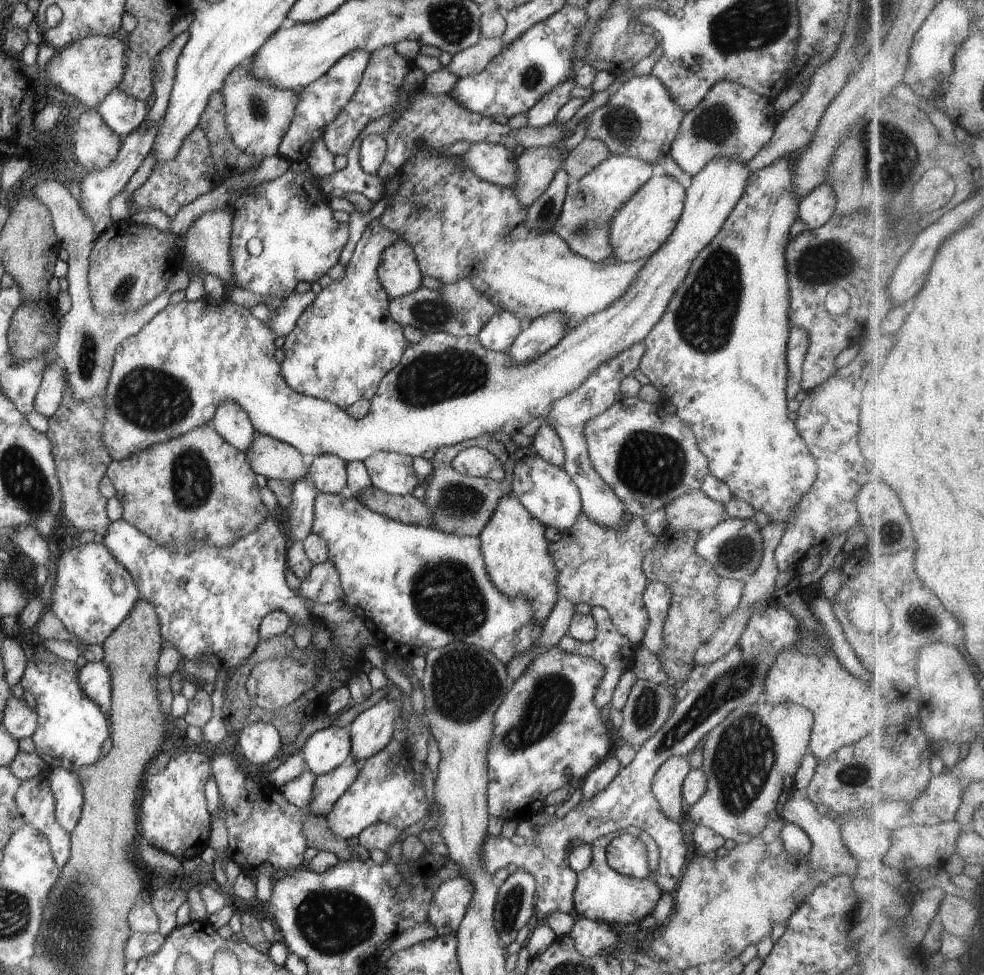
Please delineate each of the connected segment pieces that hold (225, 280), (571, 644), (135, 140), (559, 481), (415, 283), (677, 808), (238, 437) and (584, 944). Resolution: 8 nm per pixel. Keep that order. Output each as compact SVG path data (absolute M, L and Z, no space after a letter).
M230 210L212 211L204 213L200 219L188 229L184 258L188 259L191 267L197 270L206 270L210 274L220 278L226 291L235 286L233 279L233 266L231 255L231 232L233 212Z
M599 607L595 609L594 614L597 621L597 636L594 640L591 640L590 642L580 642L566 634L559 640L557 645L566 652L590 657L596 660L601 666L604 666L604 676L602 676L600 686L596 688L593 697L594 704L602 710L602 708L611 702L614 688L616 688L616 684L618 684L618 680L620 680L622 674L631 671L633 668L636 646L616 628L608 611Z
M144 122L132 134L122 139L118 156L114 158L112 164L107 168L90 170L91 172L88 172L84 178L80 179L80 198L78 199L78 204L80 204L80 208L83 208L84 214L90 219L90 222L94 224L96 235L102 235L102 232L106 232L113 226L112 218L110 218L110 200L124 190L124 186L128 184L130 178L134 176L134 173L147 158L150 150L152 150L156 132L158 132L158 123L146 126L146 122Z
M528 454L516 462L511 485L512 494L516 495L516 498L527 508L527 512L545 527L553 526L563 532L572 528L582 513L581 494L572 477L567 474L563 466L550 464L538 454Z
M398 239L384 249L377 280L390 299L410 294L423 286L416 253L406 239Z
M686 756L669 758L655 772L652 792L659 800L661 811L672 820L682 821L686 812L681 788L686 775L691 771Z
M232 401L219 404L210 424L226 442L240 452L245 452L256 434L248 413Z
M576 918L572 932L568 936L572 938L576 951L589 958L600 954L606 948L616 946L620 934L606 922Z

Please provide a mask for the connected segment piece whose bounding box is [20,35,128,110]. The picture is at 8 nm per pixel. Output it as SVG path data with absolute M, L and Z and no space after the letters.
M91 35L80 38L62 50L58 51L53 60L46 64L44 72L40 72L40 64L26 66L20 60L20 72L24 76L34 79L35 76L44 76L49 83L57 89L62 90L67 96L79 100L88 108L98 108L100 100L108 96L108 92L118 88L126 70L126 63L123 62L124 54L127 53L127 46L119 38L114 36Z

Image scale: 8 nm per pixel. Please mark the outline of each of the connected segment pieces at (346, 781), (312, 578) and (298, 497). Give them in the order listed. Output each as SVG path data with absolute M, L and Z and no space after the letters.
M349 757L337 768L324 775L318 775L307 812L326 817L334 802L350 788L360 772L360 764Z
M329 560L313 565L299 583L299 594L308 601L321 605L345 597L337 568Z
M306 477L293 482L292 502L288 508L288 526L292 541L302 541L311 533L315 517L316 490Z

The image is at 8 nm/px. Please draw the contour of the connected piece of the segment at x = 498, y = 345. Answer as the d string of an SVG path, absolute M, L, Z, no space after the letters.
M500 311L492 316L478 333L479 343L493 351L508 351L512 342L522 329L525 322L521 321L514 313Z

